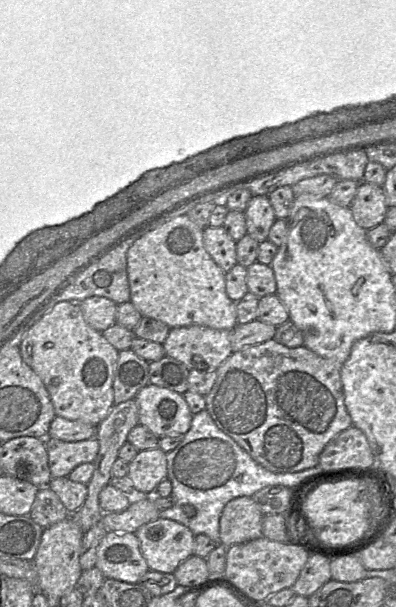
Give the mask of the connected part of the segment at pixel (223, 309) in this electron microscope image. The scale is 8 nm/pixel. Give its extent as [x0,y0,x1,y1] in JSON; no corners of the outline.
[129,215,236,329]

